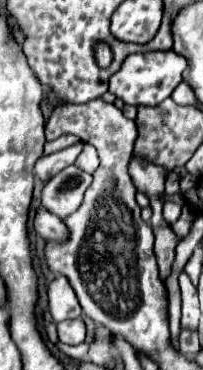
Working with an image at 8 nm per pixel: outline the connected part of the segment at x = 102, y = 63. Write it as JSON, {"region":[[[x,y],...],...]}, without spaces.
{"region":[[[98,43],[95,46],[95,59],[100,68],[106,68],[111,64],[110,48],[106,48],[105,43]]]}

